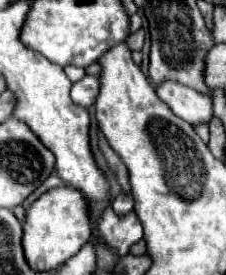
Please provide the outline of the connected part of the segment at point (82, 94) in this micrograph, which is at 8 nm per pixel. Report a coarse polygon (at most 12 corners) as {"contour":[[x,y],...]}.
{"contour":[[85,74],[71,88],[71,100],[91,108],[99,78]]}

